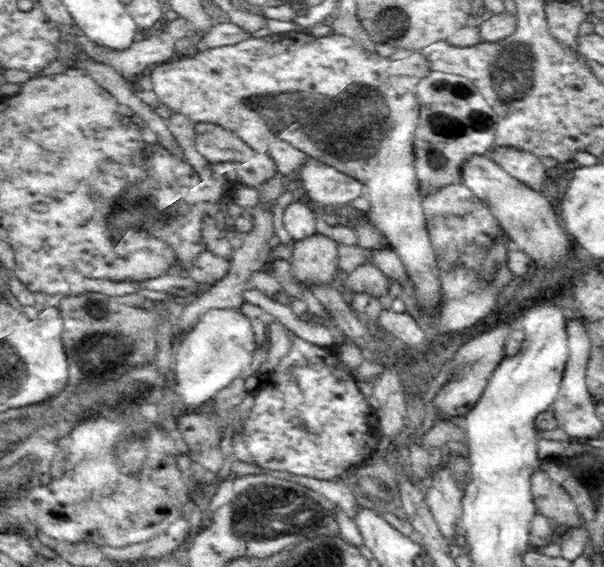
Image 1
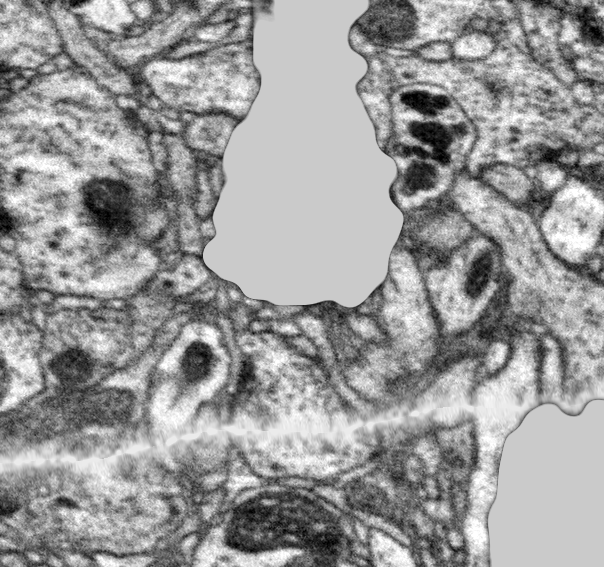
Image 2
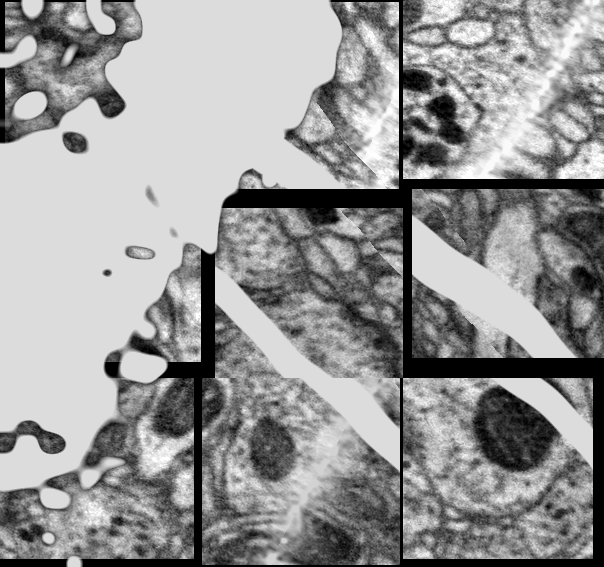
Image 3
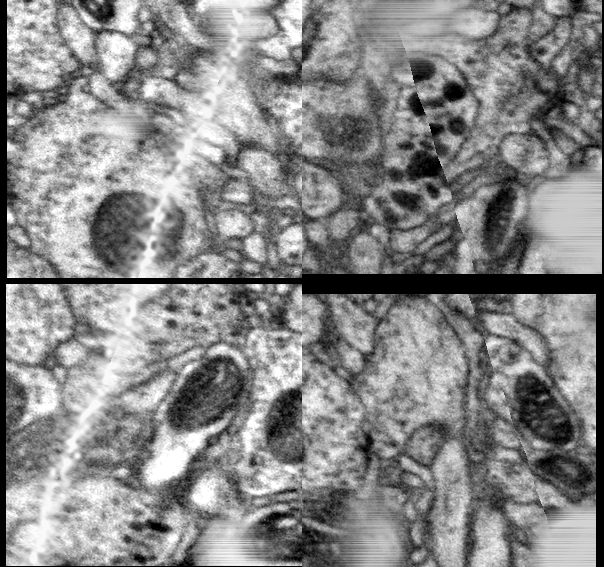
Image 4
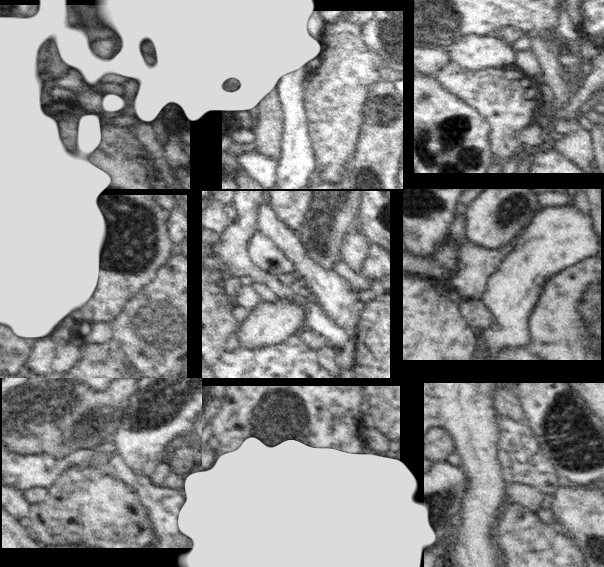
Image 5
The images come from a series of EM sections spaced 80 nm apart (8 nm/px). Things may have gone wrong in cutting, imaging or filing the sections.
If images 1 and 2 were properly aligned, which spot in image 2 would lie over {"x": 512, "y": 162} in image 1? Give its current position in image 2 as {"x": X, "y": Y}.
{"x": 491, "y": 171}

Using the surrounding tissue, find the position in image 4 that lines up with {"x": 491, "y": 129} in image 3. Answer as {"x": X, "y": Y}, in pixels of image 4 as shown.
{"x": 489, "y": 118}

